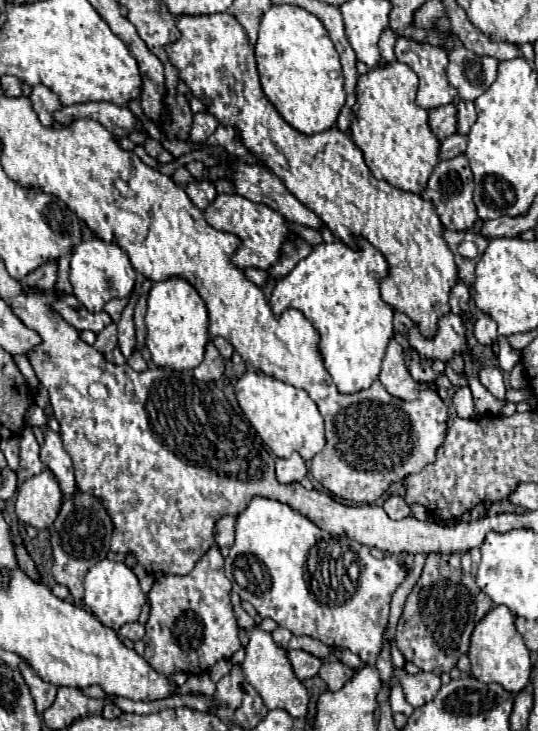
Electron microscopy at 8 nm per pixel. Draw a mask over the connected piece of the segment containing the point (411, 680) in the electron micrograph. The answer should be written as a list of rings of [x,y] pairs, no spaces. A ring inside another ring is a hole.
[[[395,670],[395,676],[399,676],[399,680],[403,682],[405,698],[413,708],[427,704],[441,688],[439,676],[431,672],[419,672],[415,676],[409,676],[405,670]]]

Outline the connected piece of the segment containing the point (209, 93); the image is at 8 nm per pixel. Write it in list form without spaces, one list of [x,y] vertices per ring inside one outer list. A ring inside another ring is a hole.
[[[221,12],[211,16],[179,16],[177,28],[181,30],[181,38],[167,48],[167,54],[171,64],[179,68],[179,76],[191,88],[193,96],[205,102],[207,112],[211,112],[219,120],[219,124],[239,128],[243,144],[269,170],[273,170],[273,174],[283,180],[289,192],[295,194],[303,204],[307,204],[337,238],[349,244],[349,248],[357,248],[359,236],[363,236],[373,248],[377,248],[389,264],[387,276],[381,278],[381,298],[389,306],[405,312],[415,324],[419,324],[425,336],[433,336],[437,318],[449,314],[447,298],[451,286],[457,282],[457,266],[453,260],[453,252],[441,238],[443,224],[433,204],[423,200],[419,194],[403,192],[385,180],[377,180],[369,172],[369,166],[361,156],[361,150],[353,144],[353,140],[347,134],[339,132],[337,128],[329,128],[325,132],[307,136],[289,126],[265,96],[259,82],[253,46],[249,46],[247,32],[233,14]]]

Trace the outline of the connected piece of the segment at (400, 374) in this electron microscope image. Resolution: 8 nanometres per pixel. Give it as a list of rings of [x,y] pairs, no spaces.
[[[391,340],[387,354],[383,358],[383,366],[381,366],[381,374],[379,380],[383,384],[383,388],[393,394],[395,398],[401,400],[415,400],[415,390],[417,390],[417,382],[411,378],[411,374],[405,368],[405,358],[403,358],[403,348]]]

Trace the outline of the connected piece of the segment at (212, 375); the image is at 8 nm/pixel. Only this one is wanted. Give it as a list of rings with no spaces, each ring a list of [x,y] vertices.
[[[209,342],[205,348],[205,360],[193,370],[195,378],[203,382],[213,382],[223,376],[223,370],[225,370],[225,362],[217,352],[217,348],[213,346],[213,342]]]

